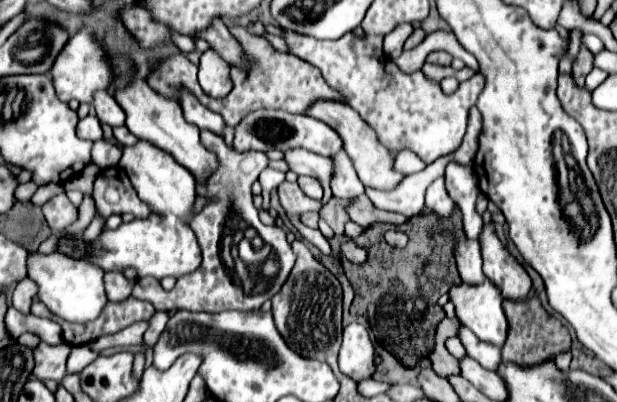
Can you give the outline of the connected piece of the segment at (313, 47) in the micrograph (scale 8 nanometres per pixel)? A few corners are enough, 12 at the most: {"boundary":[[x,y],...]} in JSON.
{"boundary":[[382,36],[316,40],[290,54],[322,70],[388,150],[426,164],[454,152],[486,82],[454,94],[400,72]]}

